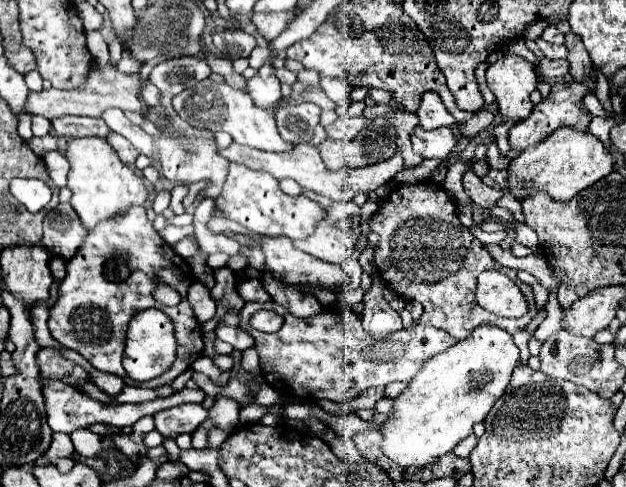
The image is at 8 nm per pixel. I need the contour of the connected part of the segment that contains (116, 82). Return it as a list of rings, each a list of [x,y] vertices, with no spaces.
[[[99,31],[86,32],[87,47],[93,58],[97,61],[101,71],[91,71],[87,75],[87,83],[81,85],[79,89],[49,89],[49,91],[41,91],[41,93],[29,93],[29,101],[27,101],[27,111],[31,115],[43,115],[47,119],[55,119],[55,117],[65,117],[65,115],[89,115],[89,117],[99,117],[99,109],[107,109],[107,105],[115,105],[121,111],[137,111],[143,117],[147,117],[147,113],[141,111],[139,99],[137,99],[137,87],[139,87],[139,75],[125,75],[121,71],[117,71],[115,67],[109,65],[109,50],[102,35]]]

